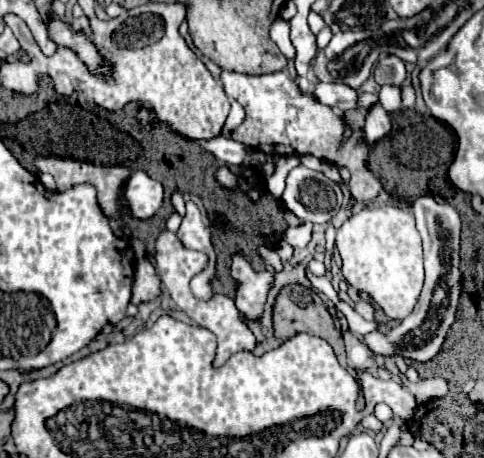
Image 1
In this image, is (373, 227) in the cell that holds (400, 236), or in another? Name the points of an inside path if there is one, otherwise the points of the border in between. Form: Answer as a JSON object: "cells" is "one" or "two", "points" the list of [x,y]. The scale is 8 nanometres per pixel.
{"cells":"one","points":[[386,227]]}

